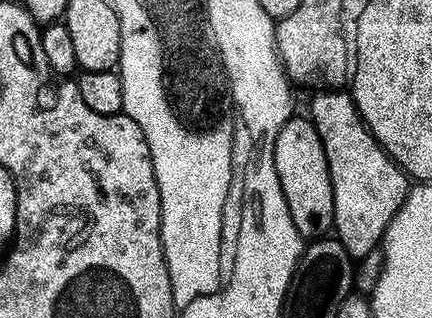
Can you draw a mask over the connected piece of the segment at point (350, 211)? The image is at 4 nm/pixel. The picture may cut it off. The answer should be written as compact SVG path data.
M324 89L321 92L312 99L310 118L326 149L326 165L330 169L330 185L334 193L334 235L346 253L359 261L366 257L366 253L377 250L394 213L398 213L404 204L410 179L368 132L368 126L347 90Z

